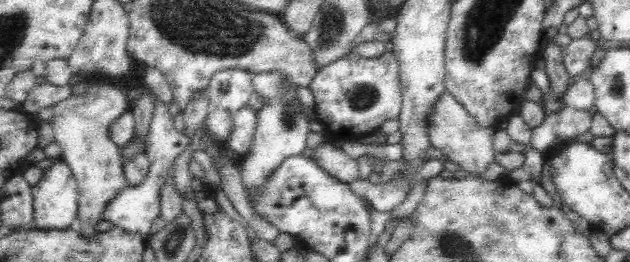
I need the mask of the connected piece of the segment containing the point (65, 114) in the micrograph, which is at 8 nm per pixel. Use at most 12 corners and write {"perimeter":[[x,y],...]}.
{"perimeter":[[114,82],[52,106],[77,181],[76,230],[94,239],[126,186],[110,123],[143,95]]}

